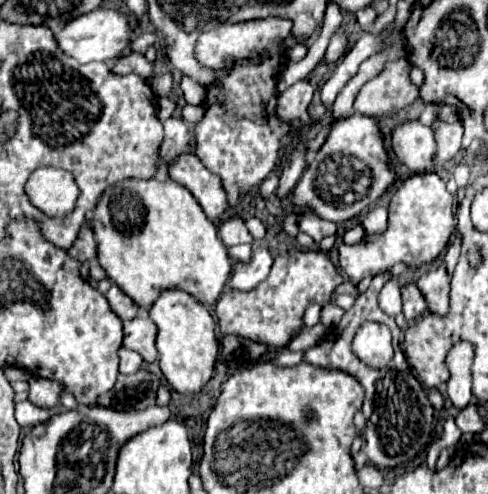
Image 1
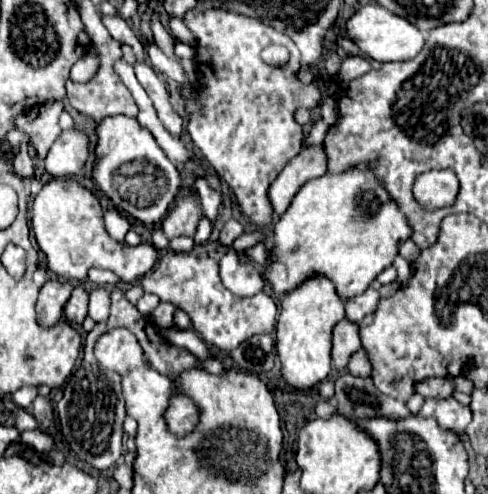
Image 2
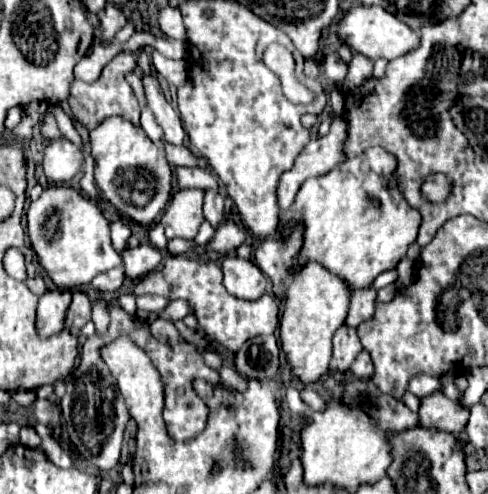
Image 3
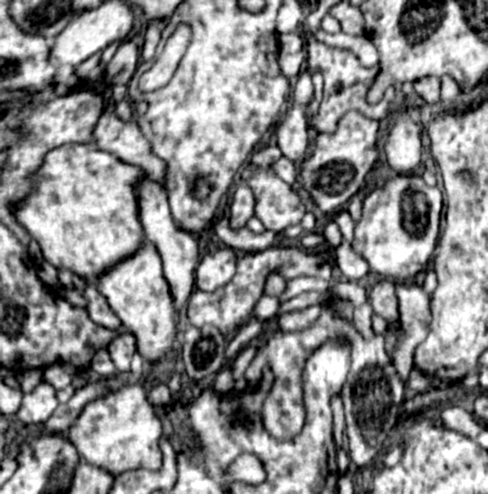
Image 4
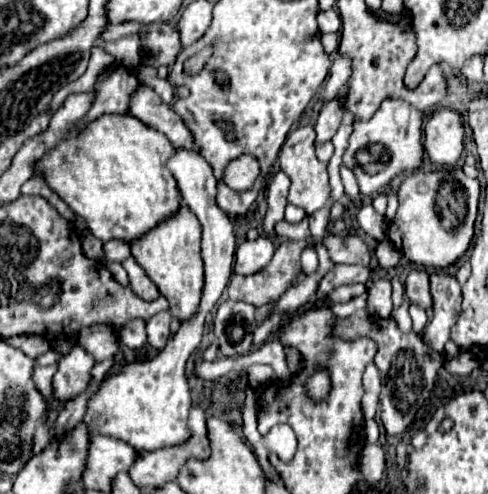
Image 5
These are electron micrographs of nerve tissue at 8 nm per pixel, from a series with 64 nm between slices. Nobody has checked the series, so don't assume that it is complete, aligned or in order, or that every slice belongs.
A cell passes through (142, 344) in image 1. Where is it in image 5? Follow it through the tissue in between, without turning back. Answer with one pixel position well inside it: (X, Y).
(159, 328)

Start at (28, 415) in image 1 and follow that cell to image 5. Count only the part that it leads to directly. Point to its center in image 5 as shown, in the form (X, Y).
(75, 368)

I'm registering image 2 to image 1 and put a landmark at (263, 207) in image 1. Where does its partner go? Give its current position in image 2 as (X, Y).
(224, 207)

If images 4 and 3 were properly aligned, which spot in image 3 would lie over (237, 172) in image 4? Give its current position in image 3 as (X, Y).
(222, 184)

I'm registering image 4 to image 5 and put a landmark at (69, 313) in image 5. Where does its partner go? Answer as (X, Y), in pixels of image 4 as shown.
(34, 343)

